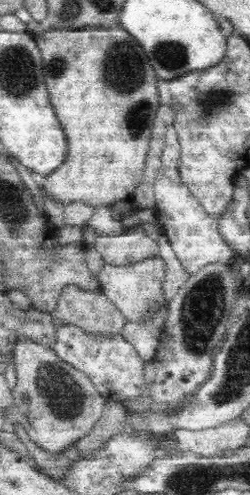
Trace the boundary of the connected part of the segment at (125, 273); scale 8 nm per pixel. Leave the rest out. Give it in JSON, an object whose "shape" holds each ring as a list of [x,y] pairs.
{"shape":[[[158,255],[129,266],[105,264],[98,281],[101,291],[109,292],[112,300],[116,300],[118,310],[130,320],[140,320],[143,298],[150,300],[158,294],[163,273],[163,260]]]}

